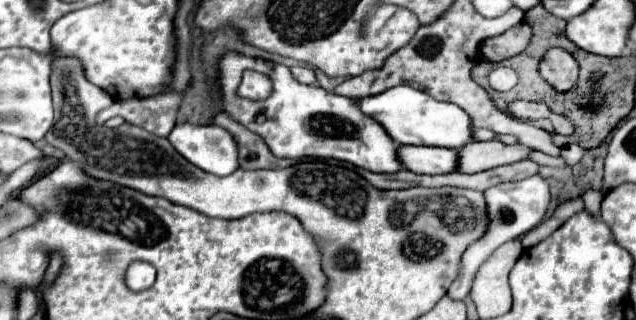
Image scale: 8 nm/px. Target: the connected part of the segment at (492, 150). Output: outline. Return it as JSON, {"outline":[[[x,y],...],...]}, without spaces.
{"outline":[[[475,141],[463,149],[459,149],[461,159],[459,159],[459,171],[461,173],[479,173],[487,169],[495,169],[501,165],[517,163],[529,157],[533,149],[527,145],[515,143],[515,145],[505,145],[501,141]]]}

